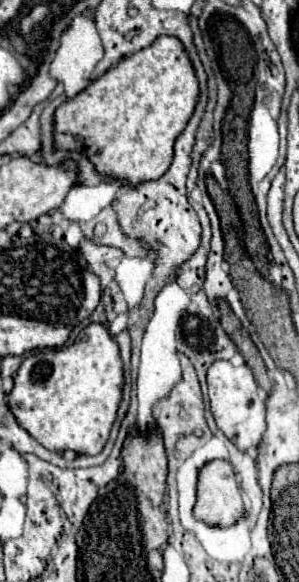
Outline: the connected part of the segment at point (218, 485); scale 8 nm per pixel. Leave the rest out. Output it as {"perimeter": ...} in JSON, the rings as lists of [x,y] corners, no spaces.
{"perimeter":[[[212,460],[204,464],[198,472],[198,494],[196,494],[196,506],[194,516],[206,524],[214,526],[230,526],[244,514],[244,500],[242,492],[236,484],[236,474],[226,460]]]}

